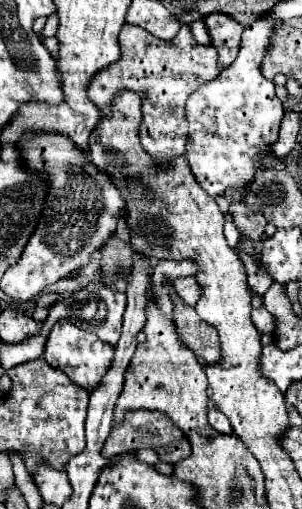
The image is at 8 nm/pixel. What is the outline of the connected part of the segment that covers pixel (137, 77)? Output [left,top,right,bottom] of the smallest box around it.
[89,23,219,167]

